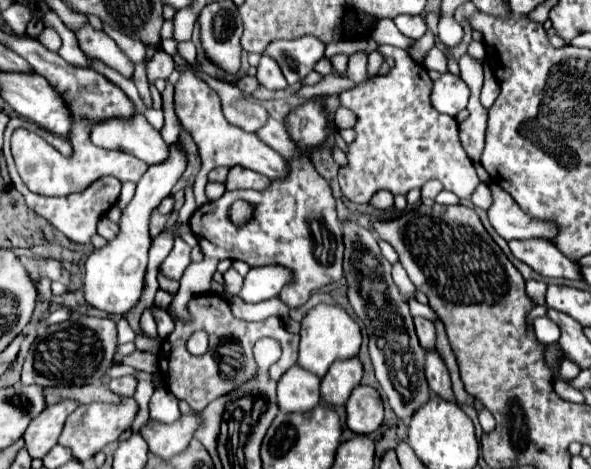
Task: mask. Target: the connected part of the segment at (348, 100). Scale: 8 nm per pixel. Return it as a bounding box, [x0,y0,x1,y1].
[339,45,481,204]

